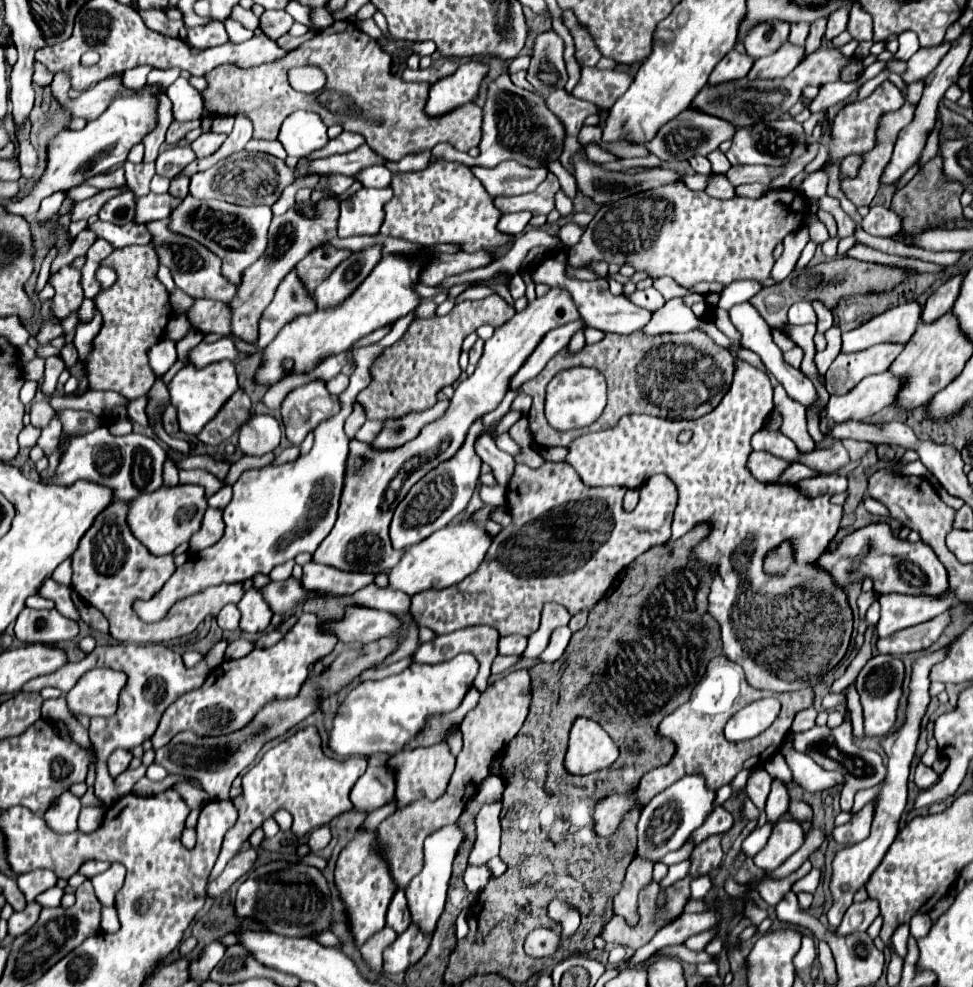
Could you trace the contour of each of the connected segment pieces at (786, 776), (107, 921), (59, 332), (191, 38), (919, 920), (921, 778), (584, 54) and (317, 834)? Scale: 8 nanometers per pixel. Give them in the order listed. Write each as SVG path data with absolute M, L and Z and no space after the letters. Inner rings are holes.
M776 753L767 759L764 766L773 779L779 779L783 782L792 781L791 770L780 753Z
M114 906L103 907L101 912L101 929L106 933L116 932L120 928L117 911Z
M44 324L44 326L40 328L36 340L38 340L40 344L48 344L48 342L52 342L54 338L60 338L60 336L64 336L64 328L62 328L60 324Z
M210 22L208 26L196 26L196 28L188 28L186 34L186 44L192 48L212 48L212 46L220 46L228 42L228 34L224 30L222 22Z
M916 914L910 920L910 936L920 940L920 938L924 938L930 932L930 926L932 926L932 920L928 918L928 914Z
M918 764L916 768L916 774L914 774L914 782L920 790L926 790L930 788L932 784L936 784L938 776L934 774L934 770L930 770L930 766L924 766L924 764Z
M564 10L564 24L568 26L574 42L576 42L576 60L580 66L596 66L598 60L602 58L598 46L594 44L592 36L588 34L588 30L578 22L578 18L574 16L572 10Z
M322 826L322 828L318 828L318 830L314 830L314 832L310 834L308 846L310 846L310 850L312 850L312 852L316 852L316 850L326 848L326 846L330 844L330 840L332 840L330 828L328 828L328 826Z

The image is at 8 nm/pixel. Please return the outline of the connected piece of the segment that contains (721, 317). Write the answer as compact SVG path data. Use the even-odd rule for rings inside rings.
M714 308L712 320L714 320L714 324L718 326L718 330L722 330L726 336L730 336L730 338L734 340L734 348L738 350L738 348L740 348L740 346L738 346L738 332L734 330L734 326L730 326L730 322L728 322L728 312L722 310L722 308Z

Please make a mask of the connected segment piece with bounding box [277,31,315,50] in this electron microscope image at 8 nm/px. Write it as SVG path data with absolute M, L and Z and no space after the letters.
M309 31L302 37L293 37L289 33L281 36L278 38L278 46L286 49L293 50L294 48L298 47L302 42L305 42L306 40L309 40L310 38L313 38L315 34L315 31Z

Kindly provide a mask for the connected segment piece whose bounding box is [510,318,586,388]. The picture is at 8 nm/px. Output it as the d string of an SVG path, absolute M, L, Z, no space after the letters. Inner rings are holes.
M578 318L574 322L568 322L566 326L554 328L550 330L550 334L546 334L546 338L542 338L542 342L536 346L534 354L526 360L526 364L518 370L518 374L512 378L510 388L518 388L520 384L524 384L526 380L532 380L534 376L538 376L542 372L542 368L548 364L550 358L554 358L562 348L568 346L570 338L580 330L586 328L584 320Z

